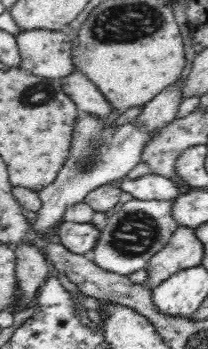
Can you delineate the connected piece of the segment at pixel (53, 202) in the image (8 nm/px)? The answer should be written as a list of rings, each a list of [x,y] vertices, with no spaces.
[[[177,83],[174,86],[167,86],[159,95],[156,95],[151,101],[148,101],[133,121],[123,124],[116,124],[111,121],[107,124],[108,115],[105,117],[97,117],[92,113],[80,113],[73,125],[73,137],[71,137],[71,151],[63,168],[58,172],[57,178],[51,185],[47,185],[45,189],[38,192],[43,205],[37,212],[39,217],[37,221],[32,221],[33,228],[39,233],[49,233],[58,223],[61,223],[67,209],[73,205],[83,203],[86,200],[86,195],[109,183],[115,183],[126,179],[127,175],[143,161],[143,151],[147,149],[147,143],[151,141],[153,136],[156,136],[166,125],[169,125],[175,119],[175,113],[181,101],[181,85]]]

